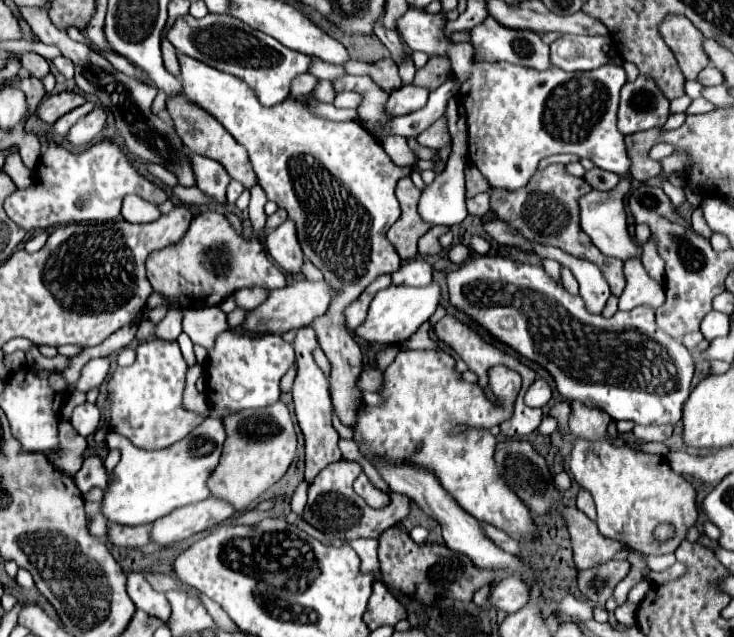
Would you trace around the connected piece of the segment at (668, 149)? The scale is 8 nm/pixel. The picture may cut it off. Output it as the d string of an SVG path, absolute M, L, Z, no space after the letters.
M658 144L651 148L649 156L654 160L661 160L674 152L674 147L670 144Z

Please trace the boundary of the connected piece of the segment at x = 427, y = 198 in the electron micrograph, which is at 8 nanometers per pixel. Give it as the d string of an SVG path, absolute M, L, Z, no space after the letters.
M457 99L449 101L449 105L445 109L445 117L447 117L447 123L449 123L453 151L451 151L451 157L449 157L447 167L443 169L443 173L439 173L435 177L435 181L423 189L423 195L419 199L419 215L423 217L423 221L427 221L431 225L451 227L455 223L461 223L467 217L465 173L463 173L465 163L467 163L467 127L465 127L465 117L463 117L463 107L459 105Z

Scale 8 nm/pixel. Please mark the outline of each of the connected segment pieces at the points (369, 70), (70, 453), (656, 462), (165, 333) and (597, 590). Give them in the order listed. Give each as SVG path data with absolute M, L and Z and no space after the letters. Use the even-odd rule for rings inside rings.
M349 59L343 65L343 69L349 75L369 75L369 77L373 77L373 81L377 85L381 85L387 93L401 87L401 77L397 73L397 65L391 59L381 59L377 63L361 63L361 61Z
M63 421L59 425L59 459L53 463L55 467L63 469L63 473L75 475L83 465L83 451L87 449L87 439L75 433L75 429Z
M557 403L551 409L551 415L559 419L559 429L563 431L563 437L573 443L571 451L571 473L573 479L583 487L589 489L589 493L595 499L597 507L597 519L595 525L601 531L601 535L625 541L629 547L641 553L649 555L663 555L663 553L675 553L675 549L681 545L681 541L687 537L689 527L697 523L699 511L697 511L697 491L695 487L683 479L679 473L675 473L667 459L661 455L651 453L639 453L627 447L613 447L607 441L585 441L577 439L567 429L567 417L571 409L569 403ZM659 523L671 523L675 525L677 533L673 541L657 543L653 539L653 529Z
M169 309L165 319L155 327L155 335L161 339L177 339L181 335L183 313L179 309Z
M611 559L601 563L593 569L579 569L577 571L577 587L581 595L591 601L593 605L605 607L605 599L613 595L613 589L619 581L627 577L629 563L625 559Z

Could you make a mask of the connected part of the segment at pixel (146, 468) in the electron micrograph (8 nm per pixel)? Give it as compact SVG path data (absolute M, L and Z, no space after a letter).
M209 415L187 437L161 451L137 449L127 437L109 431L105 437L109 449L121 451L121 461L109 475L109 485L101 501L101 513L109 523L143 525L175 511L177 507L197 503L209 497L207 479L219 463L225 433L219 415Z

